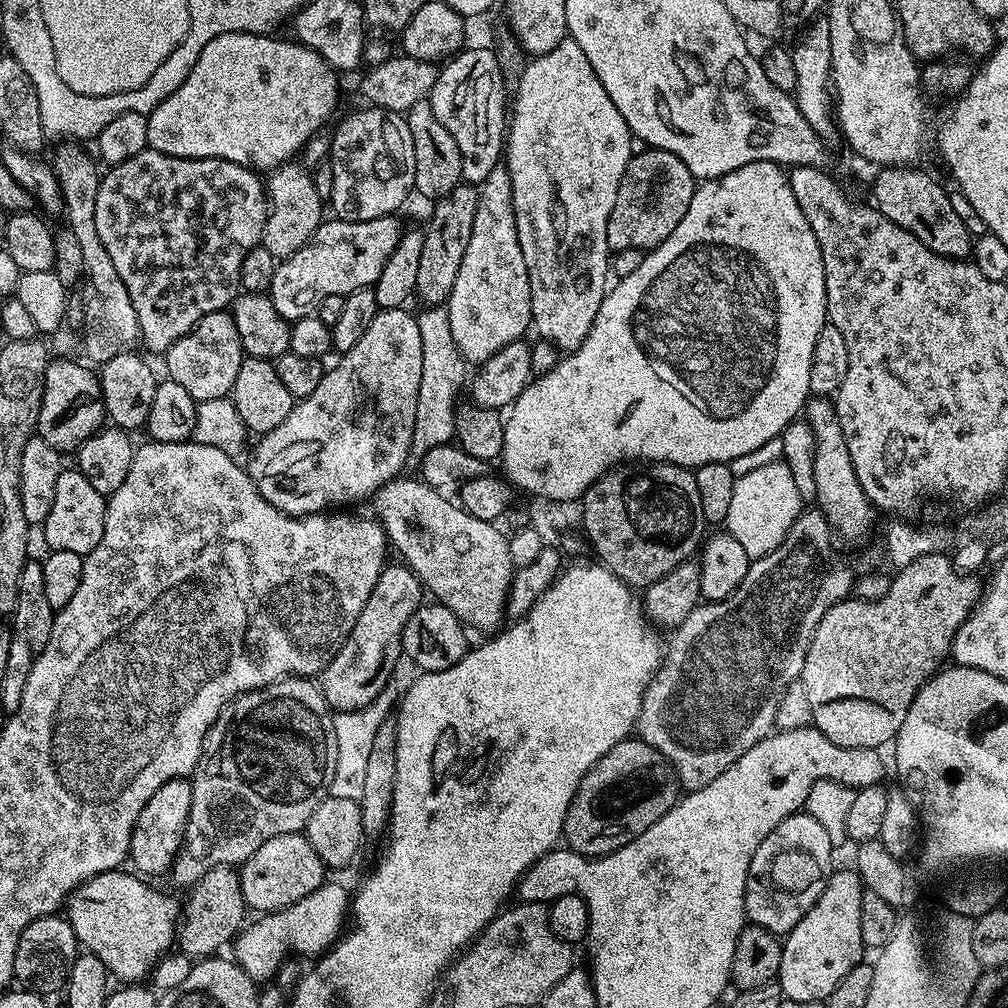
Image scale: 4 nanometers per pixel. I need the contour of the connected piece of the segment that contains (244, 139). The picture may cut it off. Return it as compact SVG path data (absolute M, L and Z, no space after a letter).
M231 32L218 34L218 38L206 42L206 50L198 54L190 78L148 115L148 147L191 160L211 158L239 164L248 160L248 148L260 148L260 128L264 128L264 100L256 104L252 96L264 96L264 88L312 88L312 96L332 96L332 92L341 95L341 85L336 81L337 69L295 39L275 40L274 37L258 32Z

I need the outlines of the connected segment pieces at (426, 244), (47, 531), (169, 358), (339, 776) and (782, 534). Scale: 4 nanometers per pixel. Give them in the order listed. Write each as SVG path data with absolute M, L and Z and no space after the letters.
M460 183L450 194L435 201L428 228L423 229L422 255L418 265L418 282L415 295L420 296L421 305L440 306L447 301L450 290L454 290L454 281L462 267L462 258L466 255L466 246L470 243L470 234L474 230L474 210L478 210L478 191L473 185Z
M68 466L58 474L58 483L54 489L54 506L50 506L50 514L46 514L42 525L44 540L51 551L70 550L70 554L85 557L102 542L102 530L106 526L106 510L108 501L75 467Z
M225 310L206 314L190 334L178 338L174 346L163 353L162 360L168 367L167 379L178 382L185 388L190 398L199 401L222 399L231 393L234 378L238 378L238 366L242 366L245 350L238 338L238 326L234 326L231 311Z
M390 682L371 703L358 711L336 712L333 715L335 772L328 787L330 796L357 802L360 800L363 793L363 784L365 784L365 767L367 767L367 759L369 759L374 738L381 724L389 719L400 698L400 689L398 690L395 684Z
M776 458L769 464L760 464L749 472L741 471L737 475L726 531L738 538L749 561L757 560L770 554L770 550L774 550L784 541L790 526L800 517L801 511L801 498L794 484L790 466L785 464L783 459Z

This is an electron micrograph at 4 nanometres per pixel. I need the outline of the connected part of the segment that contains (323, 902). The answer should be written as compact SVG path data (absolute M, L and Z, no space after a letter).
M325 882L318 890L306 894L306 898L294 902L289 908L284 908L280 912L270 912L261 915L259 918L256 918L253 924L252 921L245 923L234 941L234 949L236 948L234 959L237 964L242 966L242 970L246 970L246 974L250 974L252 980L257 982L263 982L263 980L271 981L276 973L279 972L280 965L289 959L290 953L297 952L297 954L292 953L297 957L312 956L311 958L316 958L327 952L340 939L342 929L345 927L349 916L350 892L347 892L340 884Z

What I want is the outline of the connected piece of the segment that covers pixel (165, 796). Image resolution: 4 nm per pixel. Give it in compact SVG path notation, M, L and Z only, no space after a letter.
M191 779L171 780L153 794L146 806L142 806L142 814L138 814L138 822L134 822L128 847L130 864L133 864L131 867L137 873L153 878L152 876L158 875L159 872L167 873L171 869L180 848L184 845L184 827L190 814L191 793Z

